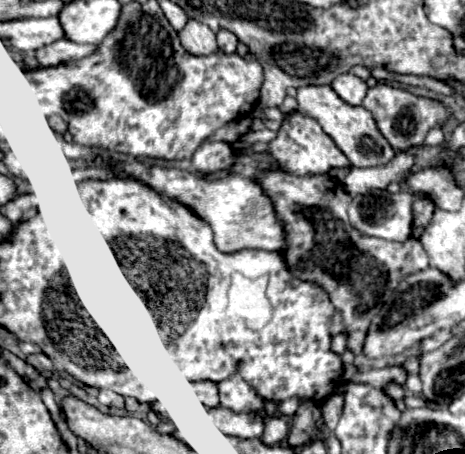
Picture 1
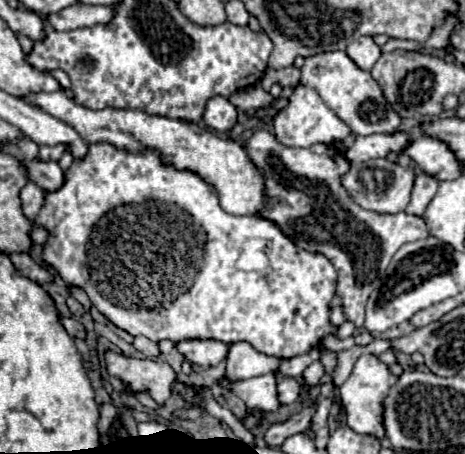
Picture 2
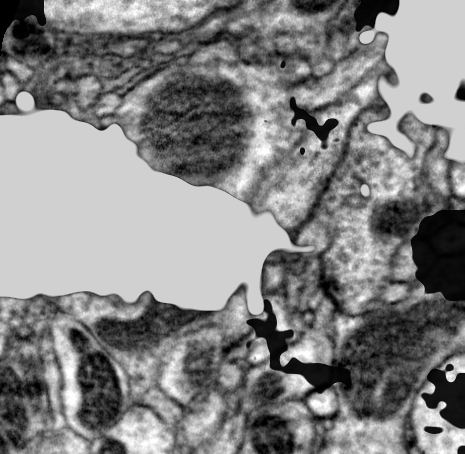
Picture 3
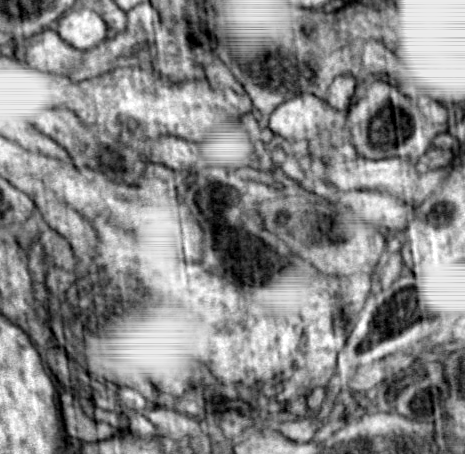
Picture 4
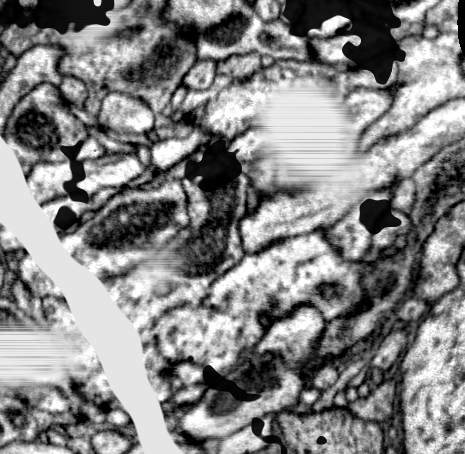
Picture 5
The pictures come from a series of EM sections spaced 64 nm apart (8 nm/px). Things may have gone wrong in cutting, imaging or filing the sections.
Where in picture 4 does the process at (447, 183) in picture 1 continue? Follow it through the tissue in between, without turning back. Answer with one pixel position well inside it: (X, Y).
(375, 208)

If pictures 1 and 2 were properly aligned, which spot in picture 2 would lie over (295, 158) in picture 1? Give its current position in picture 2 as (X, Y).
(295, 128)

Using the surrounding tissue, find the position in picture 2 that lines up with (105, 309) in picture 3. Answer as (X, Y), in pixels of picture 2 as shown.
(344, 287)

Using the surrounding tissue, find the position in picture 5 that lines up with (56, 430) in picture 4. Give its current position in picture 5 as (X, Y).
(398, 408)

